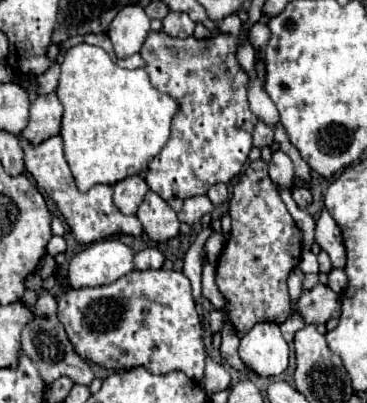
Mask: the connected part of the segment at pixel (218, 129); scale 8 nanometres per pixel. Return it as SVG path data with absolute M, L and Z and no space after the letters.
M151 31L141 47L141 57L145 61L145 71L149 73L151 85L157 91L165 91L179 103L179 111L171 123L171 137L161 153L151 161L145 175L149 189L159 193L165 201L171 197L189 199L205 195L211 185L229 183L233 177L237 177L249 159L249 151L253 147L251 133L259 119L249 109L247 101L249 75L237 61L237 51L241 45L245 43L233 33L219 33L209 39L195 39L193 35L179 39L163 31Z

